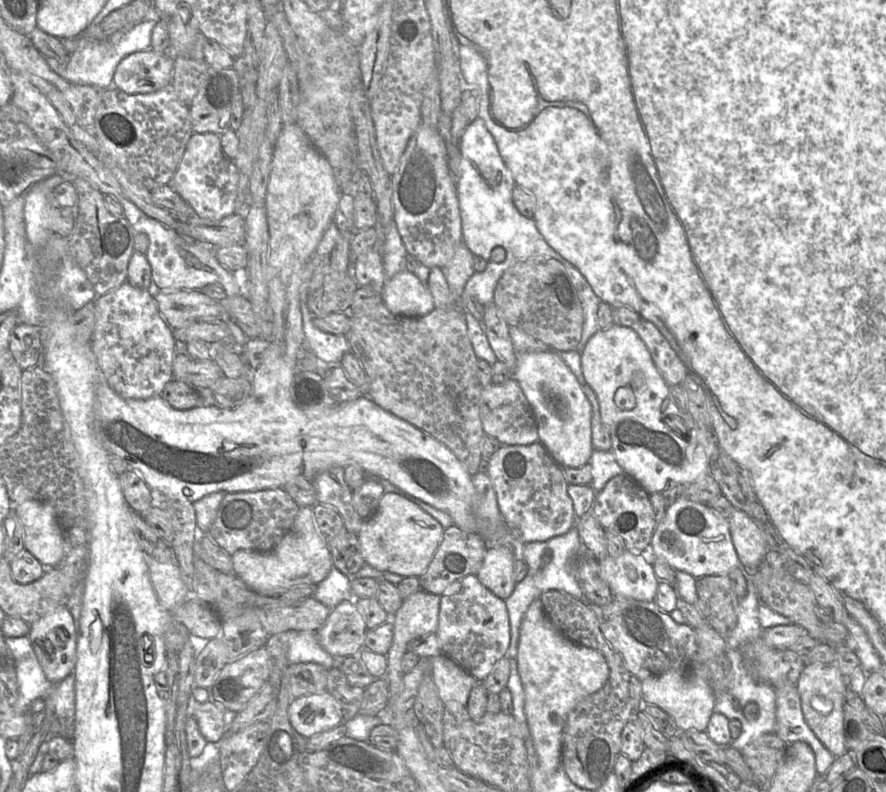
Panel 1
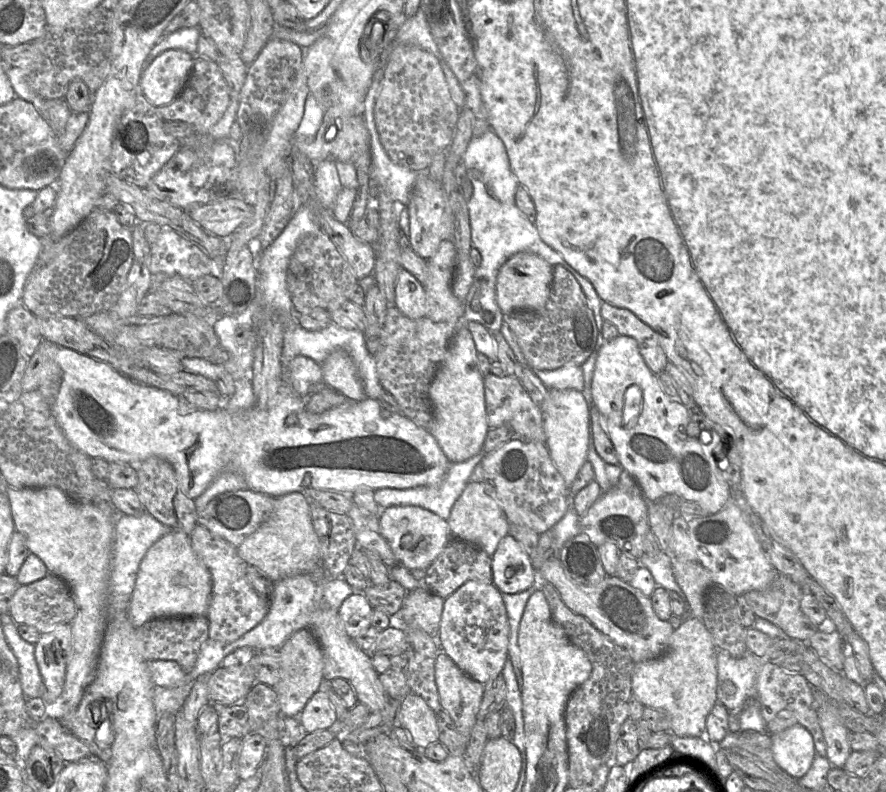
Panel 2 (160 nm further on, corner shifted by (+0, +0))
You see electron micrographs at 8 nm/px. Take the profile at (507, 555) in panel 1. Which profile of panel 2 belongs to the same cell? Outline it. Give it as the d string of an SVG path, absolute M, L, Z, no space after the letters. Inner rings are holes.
M511 535L503 537L492 556L492 583L501 593L515 594L535 582L530 557Z

